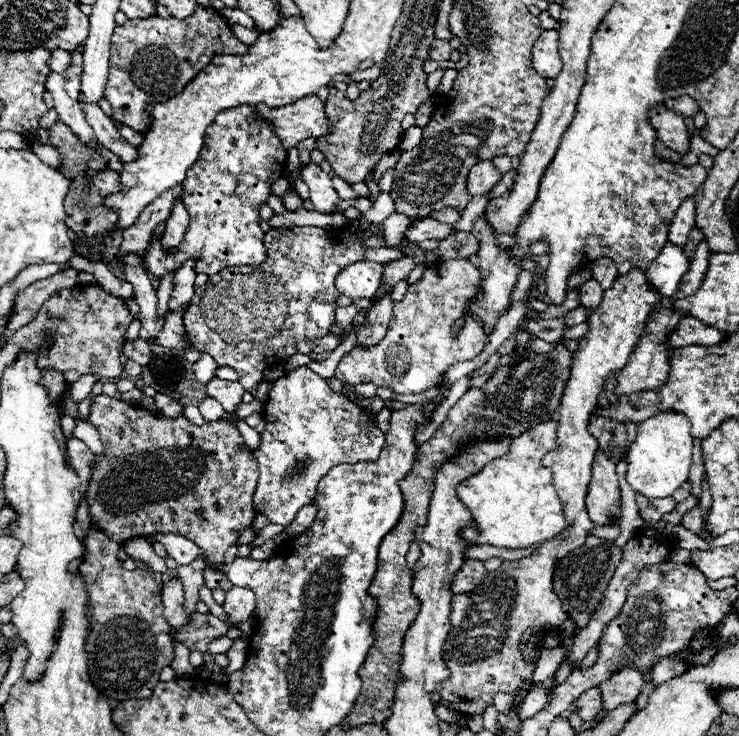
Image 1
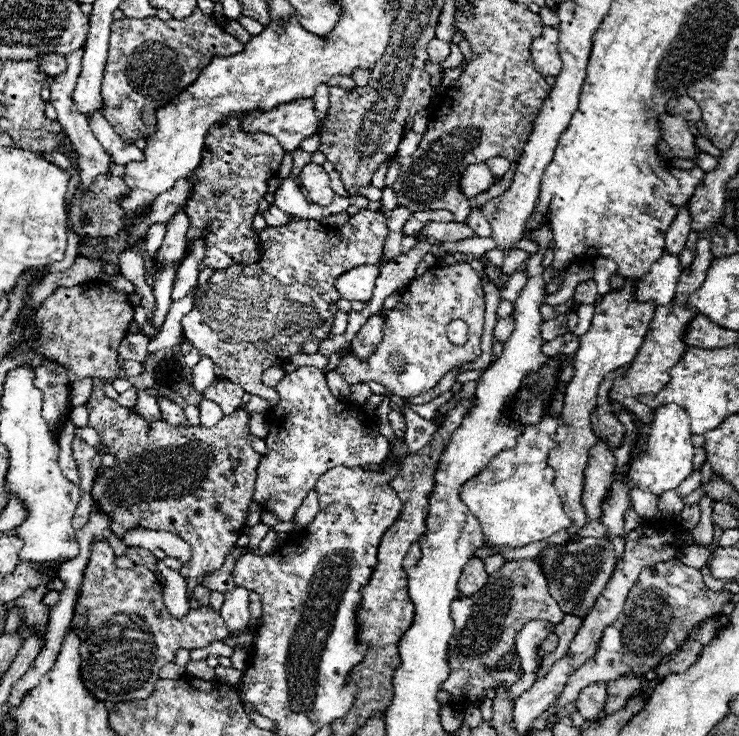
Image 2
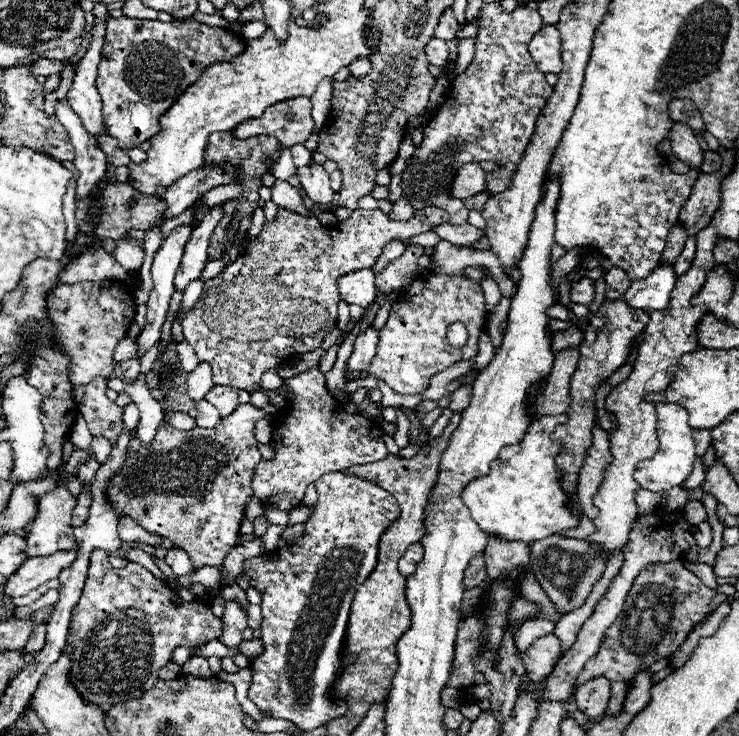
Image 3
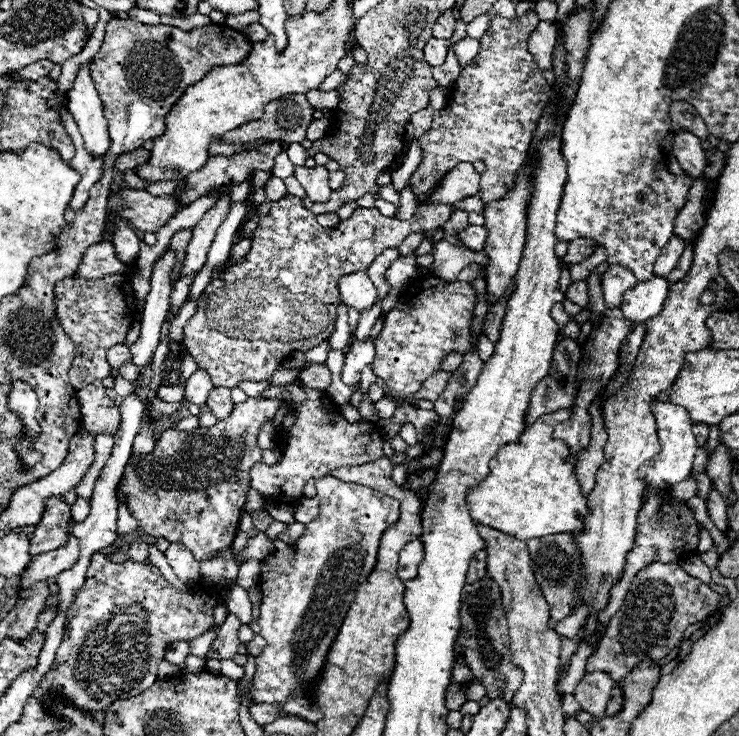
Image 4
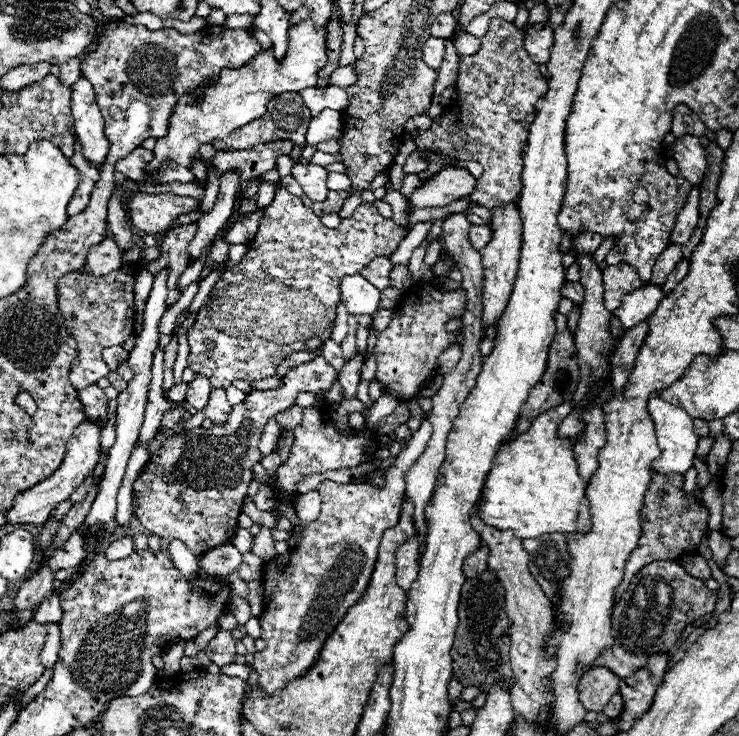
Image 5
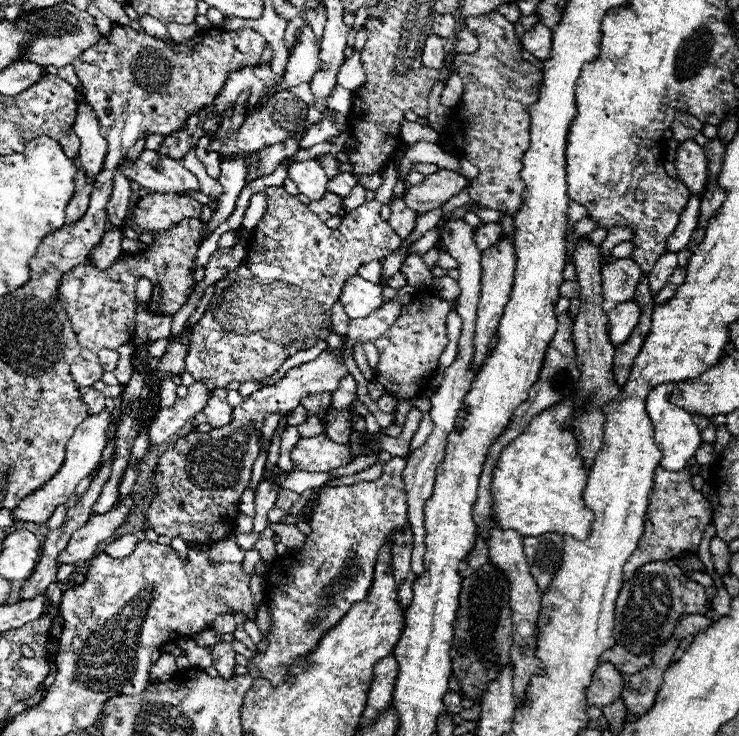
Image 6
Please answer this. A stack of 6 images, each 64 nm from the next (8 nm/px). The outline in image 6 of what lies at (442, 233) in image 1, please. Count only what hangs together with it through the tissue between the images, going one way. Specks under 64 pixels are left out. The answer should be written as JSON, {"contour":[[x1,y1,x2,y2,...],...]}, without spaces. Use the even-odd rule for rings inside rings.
{"contour":[[496,222,482,224,478,230,474,230,474,240,480,250,488,250,490,246,498,244,502,238,504,238,504,228]]}

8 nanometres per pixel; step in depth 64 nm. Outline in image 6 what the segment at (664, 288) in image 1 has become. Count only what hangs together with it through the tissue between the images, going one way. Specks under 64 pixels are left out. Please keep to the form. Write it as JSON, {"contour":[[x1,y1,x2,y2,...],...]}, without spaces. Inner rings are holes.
{"contour":[[634,300,618,304,612,312,608,312,608,338,614,346,624,344,630,338,630,332,638,324,640,308]]}

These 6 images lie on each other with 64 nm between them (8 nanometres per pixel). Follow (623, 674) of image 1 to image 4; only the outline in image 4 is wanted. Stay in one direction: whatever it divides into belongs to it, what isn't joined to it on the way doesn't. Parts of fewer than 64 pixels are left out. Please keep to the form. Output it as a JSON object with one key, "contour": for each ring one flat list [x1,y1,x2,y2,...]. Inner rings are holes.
{"contour":[[616,686,616,688,612,690,612,698,610,698,608,706,606,706,606,716,614,716,614,714,618,714,618,712,622,710,622,702,624,702,622,690,620,690,620,686]]}

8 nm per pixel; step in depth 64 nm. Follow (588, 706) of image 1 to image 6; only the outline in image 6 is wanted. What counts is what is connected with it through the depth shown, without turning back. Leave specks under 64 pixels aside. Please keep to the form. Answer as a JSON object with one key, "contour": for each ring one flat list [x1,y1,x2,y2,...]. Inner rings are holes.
{"contour":[[600,664,588,688,588,704,606,706,622,696,622,688,624,688,624,674,612,664]]}

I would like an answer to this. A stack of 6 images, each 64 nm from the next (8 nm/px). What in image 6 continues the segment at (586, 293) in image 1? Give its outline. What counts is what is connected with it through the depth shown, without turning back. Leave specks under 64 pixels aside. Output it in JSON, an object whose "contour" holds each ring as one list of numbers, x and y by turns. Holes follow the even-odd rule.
{"contour":[[564,280,564,282,560,284,560,296,564,296,564,298,578,298,578,296,580,296,580,286,578,286,578,282]]}

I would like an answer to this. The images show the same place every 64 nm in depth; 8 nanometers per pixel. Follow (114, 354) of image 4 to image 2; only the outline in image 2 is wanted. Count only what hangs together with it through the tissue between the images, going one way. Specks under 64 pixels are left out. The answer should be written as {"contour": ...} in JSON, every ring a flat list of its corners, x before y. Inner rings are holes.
{"contour":[[128,334,118,348,118,358,120,360,136,360,142,364,148,354,146,346,148,346,148,338,144,334]]}

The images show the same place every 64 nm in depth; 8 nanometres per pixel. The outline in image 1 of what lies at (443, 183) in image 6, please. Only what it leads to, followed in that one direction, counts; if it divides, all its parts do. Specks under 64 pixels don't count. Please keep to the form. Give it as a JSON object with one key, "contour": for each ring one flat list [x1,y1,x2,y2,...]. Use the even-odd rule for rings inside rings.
{"contour":[[490,160,474,164,468,172,468,192,470,192,470,196,488,194,500,178,502,178,502,174,498,174,498,170,494,168,494,164]]}

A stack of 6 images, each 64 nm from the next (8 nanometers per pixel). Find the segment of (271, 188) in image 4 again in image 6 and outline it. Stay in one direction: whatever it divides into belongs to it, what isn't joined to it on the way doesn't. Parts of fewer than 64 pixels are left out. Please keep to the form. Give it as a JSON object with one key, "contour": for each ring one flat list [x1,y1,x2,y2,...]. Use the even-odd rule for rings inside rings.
{"contour":[[264,192,254,194,254,198,252,198,250,206,248,206,248,208,246,208,246,212,244,212,242,228,256,228,256,224,260,222,260,218,262,218,264,210,266,210,266,196,264,196]]}

